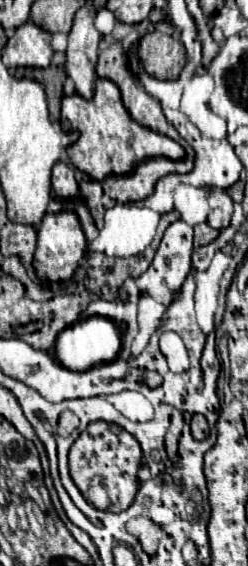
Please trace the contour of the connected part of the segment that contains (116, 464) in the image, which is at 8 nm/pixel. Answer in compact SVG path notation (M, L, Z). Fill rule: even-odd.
M93 422L89 424L79 438L73 442L71 452L69 452L69 470L75 486L85 494L89 480L93 476L101 478L103 488L109 494L111 500L111 512L121 512L127 510L137 494L139 482L137 482L137 470L141 466L141 446L139 442L125 432L123 428L109 424L109 422Z

